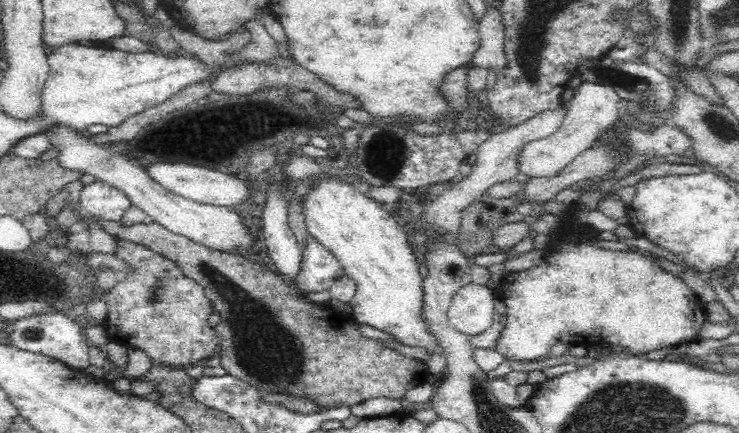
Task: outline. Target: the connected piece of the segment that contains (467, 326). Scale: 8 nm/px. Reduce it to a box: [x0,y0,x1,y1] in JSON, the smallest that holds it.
[447,284,494,334]

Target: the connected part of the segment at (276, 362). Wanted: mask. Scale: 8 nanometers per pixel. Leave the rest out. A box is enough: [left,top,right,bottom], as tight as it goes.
[95,220,429,406]

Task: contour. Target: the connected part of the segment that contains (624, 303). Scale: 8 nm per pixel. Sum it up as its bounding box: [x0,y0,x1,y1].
[492,180,706,363]

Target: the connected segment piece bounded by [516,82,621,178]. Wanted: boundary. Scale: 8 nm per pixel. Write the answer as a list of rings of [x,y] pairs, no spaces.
[[[581,82],[576,86],[574,97],[567,103],[563,125],[548,138],[534,140],[521,148],[518,158],[516,158],[518,172],[522,172],[530,178],[556,176],[578,154],[591,149],[594,140],[598,139],[602,132],[613,126],[618,119],[618,102],[620,99],[618,92],[611,87]]]

